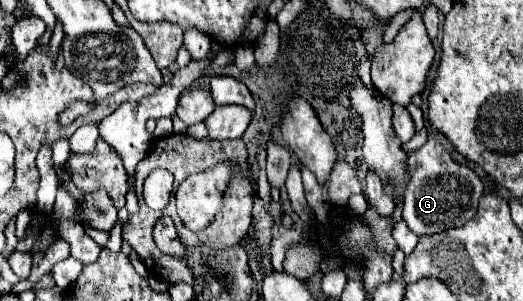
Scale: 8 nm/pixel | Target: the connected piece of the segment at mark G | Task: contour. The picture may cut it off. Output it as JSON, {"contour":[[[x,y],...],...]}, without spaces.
{"contour":[[[429,134],[427,142],[419,150],[407,154],[407,172],[409,184],[403,200],[403,218],[417,236],[459,228],[475,216],[483,194],[483,182],[469,166],[455,162],[451,152],[437,142],[435,134]]]}

